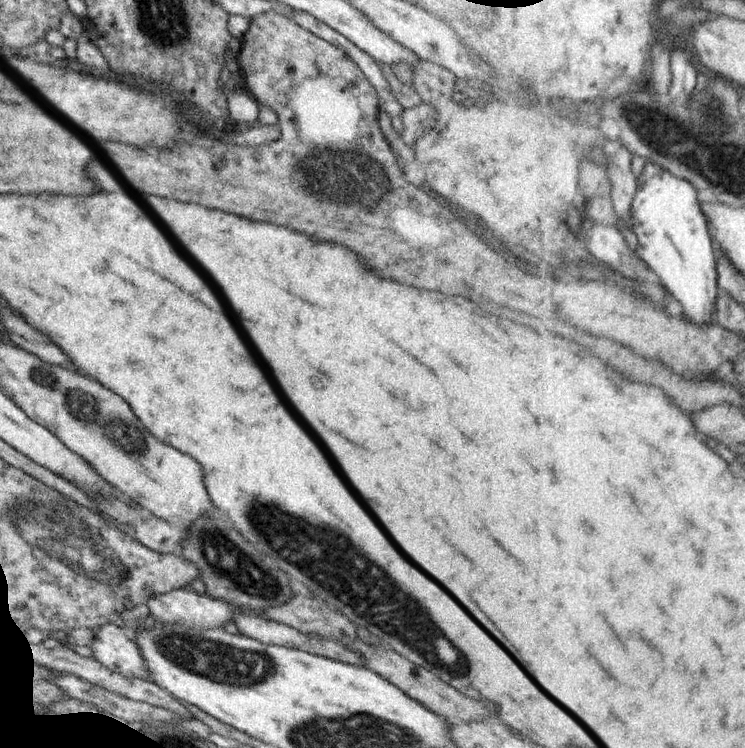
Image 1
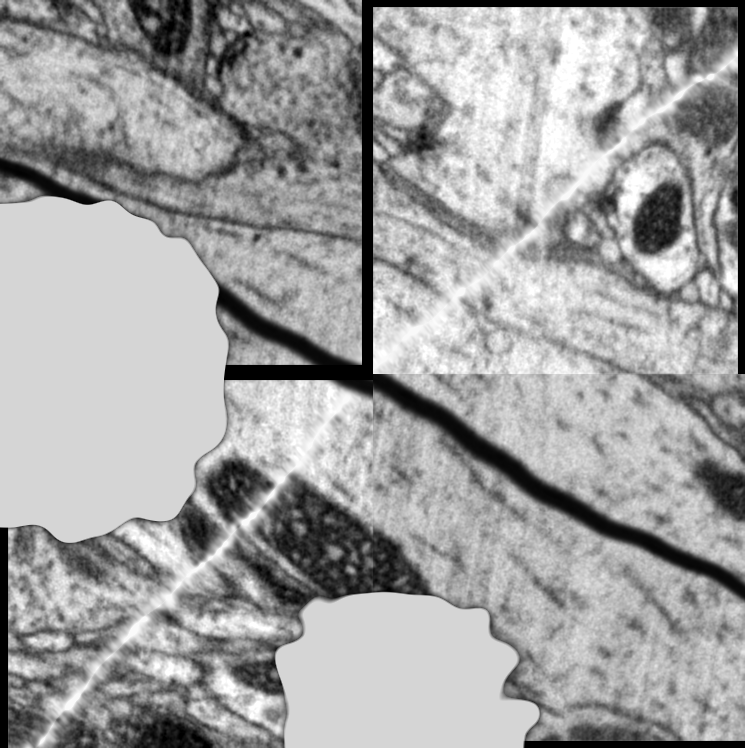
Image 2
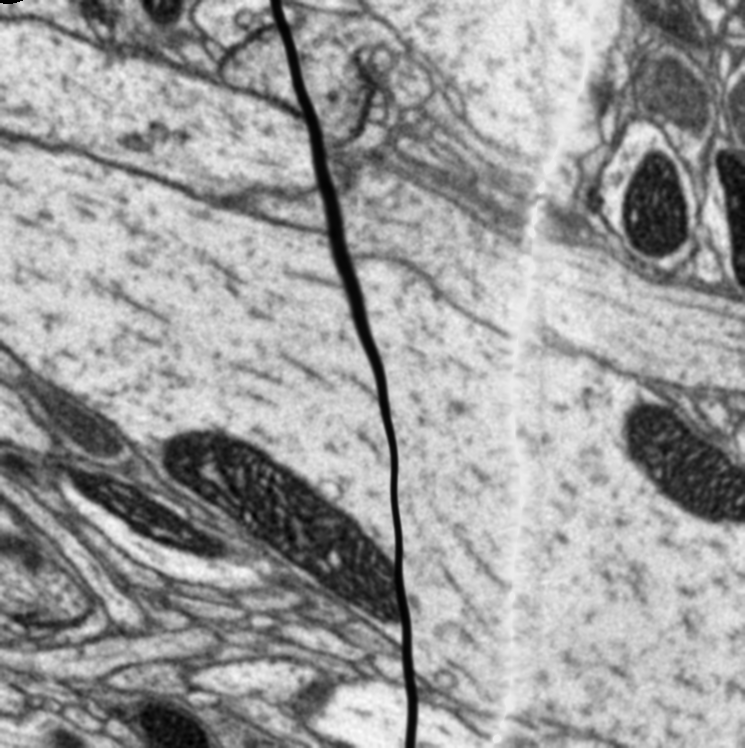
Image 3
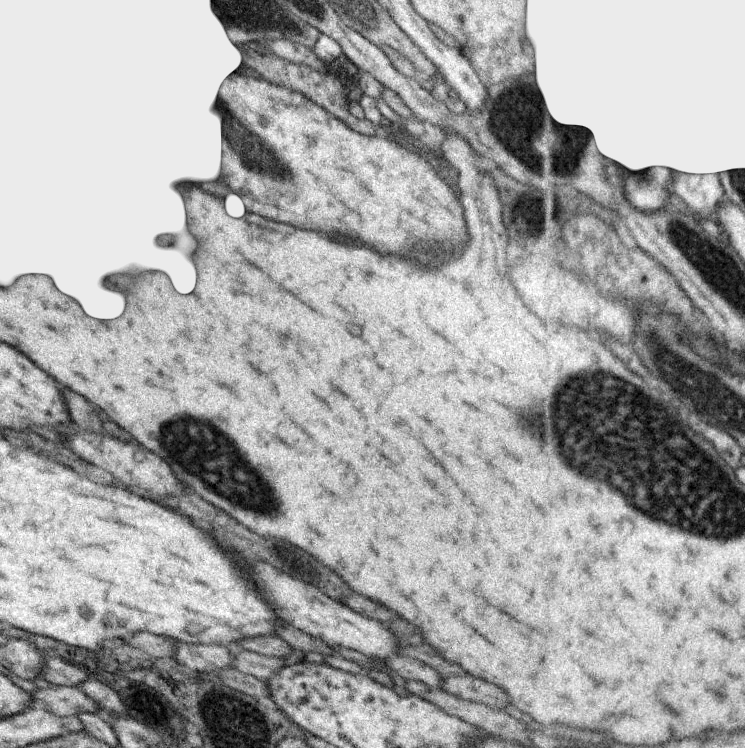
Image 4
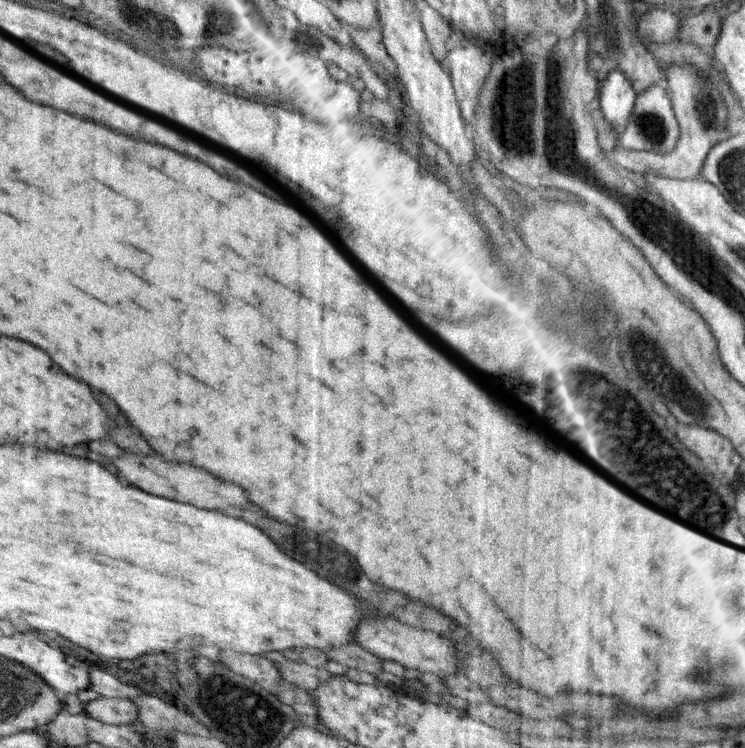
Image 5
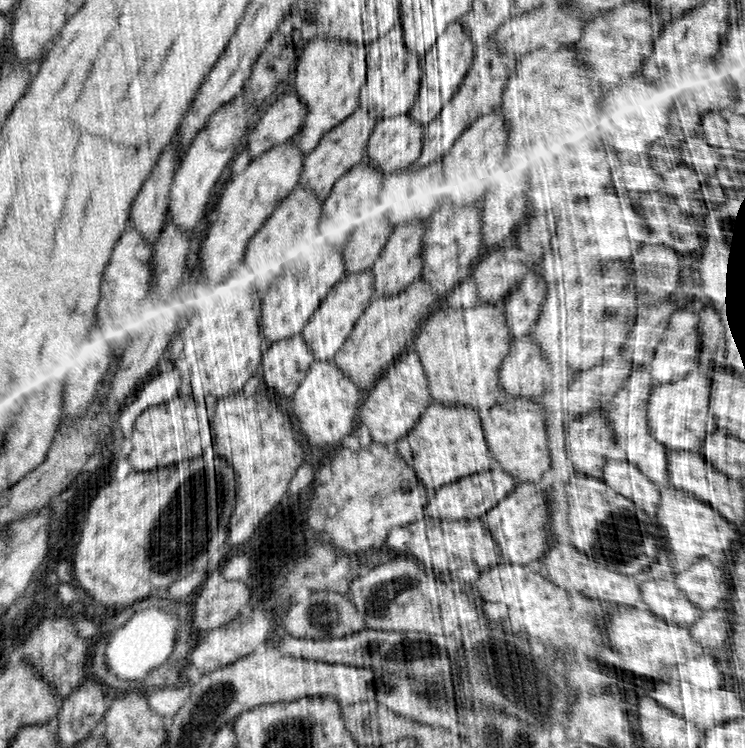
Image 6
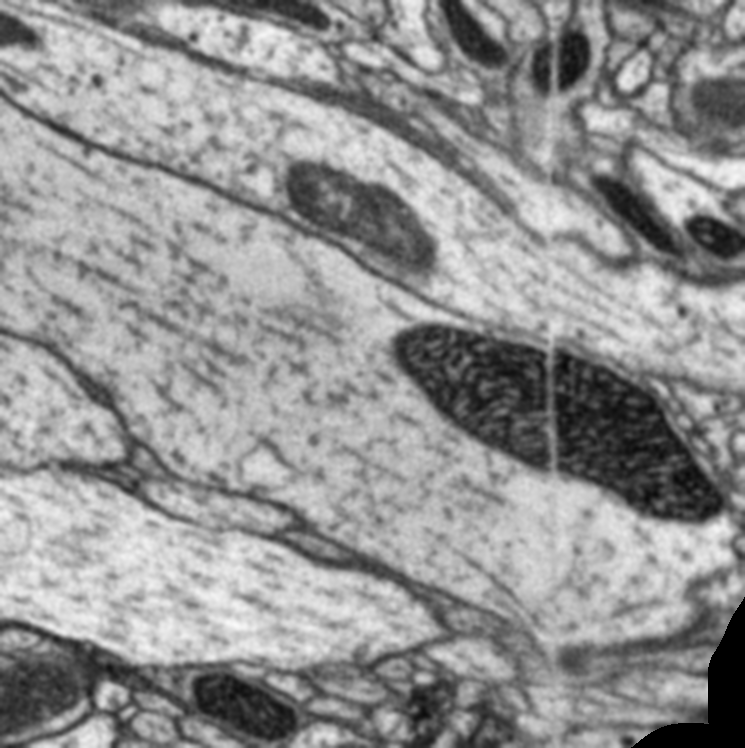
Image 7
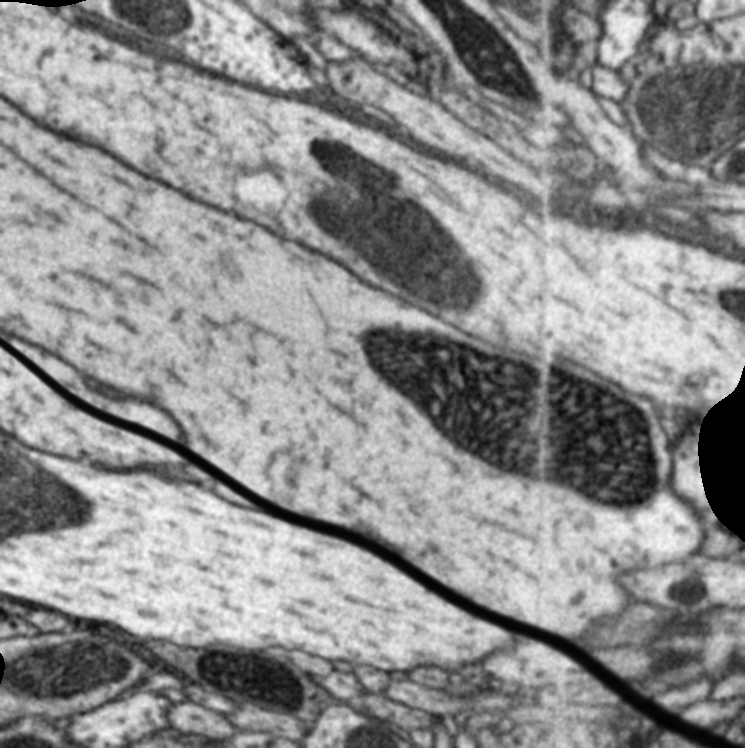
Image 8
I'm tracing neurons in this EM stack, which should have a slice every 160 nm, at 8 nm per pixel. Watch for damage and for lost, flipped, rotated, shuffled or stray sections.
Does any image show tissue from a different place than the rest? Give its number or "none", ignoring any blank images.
6

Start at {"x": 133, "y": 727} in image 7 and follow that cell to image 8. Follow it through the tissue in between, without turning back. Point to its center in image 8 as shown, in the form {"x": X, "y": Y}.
{"x": 186, "y": 717}

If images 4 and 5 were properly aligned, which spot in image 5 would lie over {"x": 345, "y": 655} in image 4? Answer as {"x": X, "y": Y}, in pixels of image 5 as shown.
{"x": 353, "y": 653}

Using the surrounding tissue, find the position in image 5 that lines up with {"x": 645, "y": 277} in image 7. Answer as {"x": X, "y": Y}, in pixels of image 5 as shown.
{"x": 639, "y": 272}

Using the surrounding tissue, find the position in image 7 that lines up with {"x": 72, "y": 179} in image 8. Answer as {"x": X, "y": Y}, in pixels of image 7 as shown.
{"x": 75, "y": 169}

